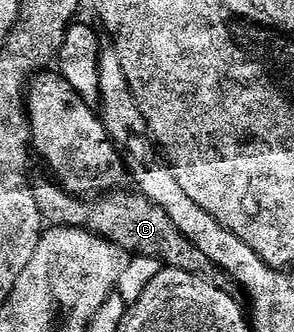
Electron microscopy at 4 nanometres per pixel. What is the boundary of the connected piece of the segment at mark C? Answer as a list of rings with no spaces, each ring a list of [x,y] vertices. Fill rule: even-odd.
[[[54,181],[37,182],[33,187],[35,202],[39,207],[42,221],[50,227],[83,228],[111,241],[118,249],[129,251],[130,255],[143,255],[159,259],[166,267],[183,270],[200,277],[229,297],[238,300],[244,297],[244,292],[238,286],[233,276],[227,274],[221,267],[211,262],[203,250],[199,250],[187,237],[178,230],[162,207],[151,202],[141,193],[125,188],[114,189],[112,192],[100,193],[94,198],[72,196]]]

